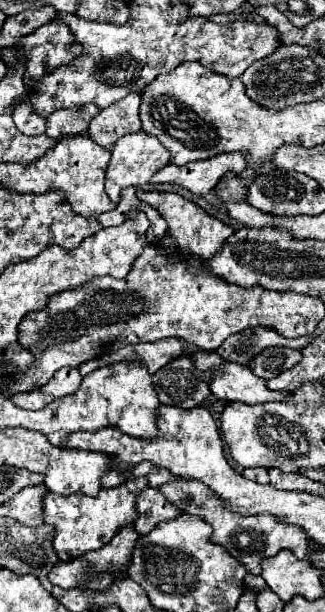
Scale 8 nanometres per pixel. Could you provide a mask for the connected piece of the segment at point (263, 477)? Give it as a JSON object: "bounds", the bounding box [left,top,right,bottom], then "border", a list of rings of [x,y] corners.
{"bounds":[242,469,270,484],"border":[[[244,469],[242,475],[246,477],[246,479],[258,481],[260,484],[268,484],[270,482],[268,469]]]}

